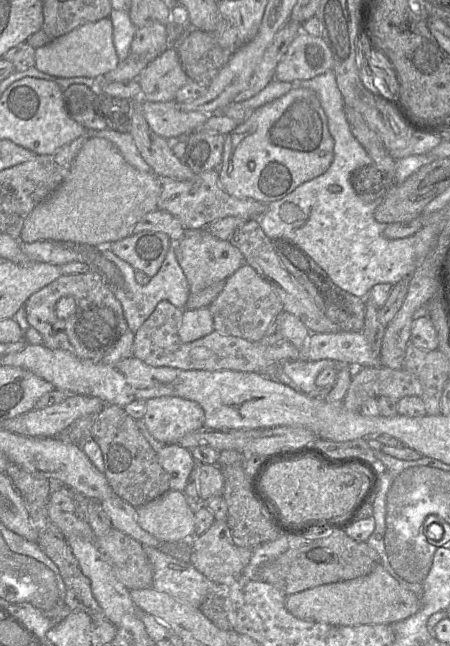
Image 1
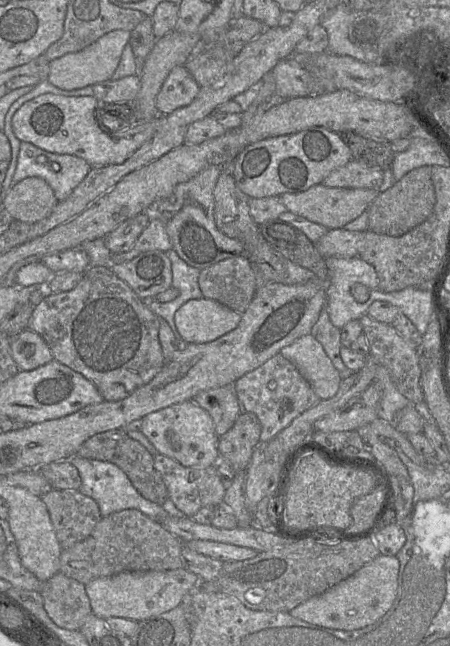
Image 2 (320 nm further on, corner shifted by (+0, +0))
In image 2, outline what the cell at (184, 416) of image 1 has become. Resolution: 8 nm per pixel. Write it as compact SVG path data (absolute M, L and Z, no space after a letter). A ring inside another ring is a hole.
M193 400L148 414L142 419L140 431L159 454L173 458L184 467L207 468L216 466L221 459L213 420Z

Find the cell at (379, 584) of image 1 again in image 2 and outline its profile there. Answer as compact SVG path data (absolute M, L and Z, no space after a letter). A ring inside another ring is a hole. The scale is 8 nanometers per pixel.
M380 554L348 578L309 598L289 613L305 622L333 630L365 628L381 619L392 607L398 592L398 573L398 558Z

